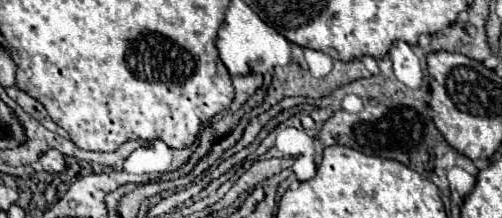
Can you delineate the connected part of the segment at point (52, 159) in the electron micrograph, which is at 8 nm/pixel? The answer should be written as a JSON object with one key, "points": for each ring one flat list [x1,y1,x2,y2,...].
{"points":[[54,148,42,152,38,156,38,164,46,170,46,172,62,172,66,168,66,162,64,162,64,156,60,152,56,152]]}

